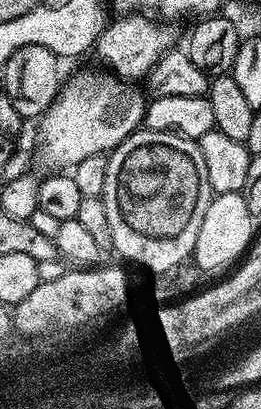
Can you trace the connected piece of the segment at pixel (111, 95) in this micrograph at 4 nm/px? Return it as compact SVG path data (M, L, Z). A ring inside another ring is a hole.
M108 74L103 75L80 76L69 84L67 81L61 87L55 102L46 109L43 116L39 117L40 129L36 132L34 160L38 168L40 166L41 173L60 174L65 170L75 168L78 162L82 162L82 158L90 158L90 154L111 153L112 149L118 147L131 132L137 131L143 125L146 107L145 93L141 89L140 93L135 83Z

